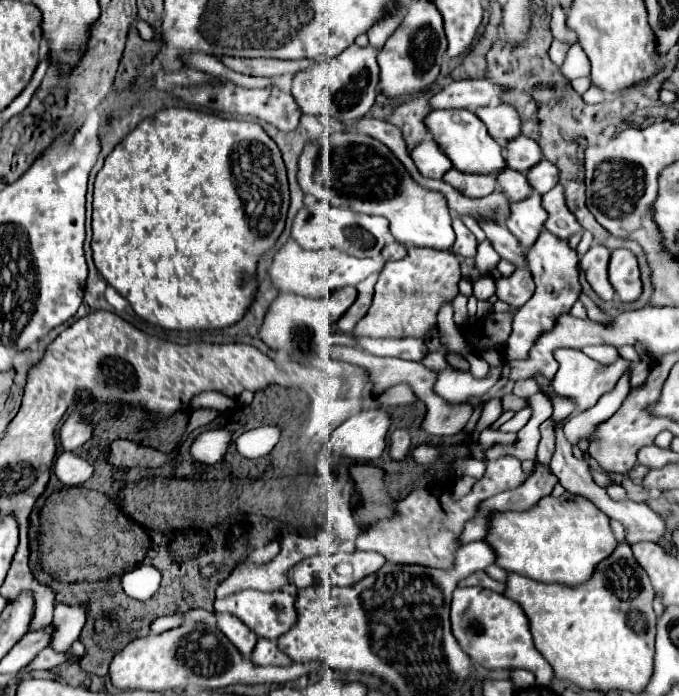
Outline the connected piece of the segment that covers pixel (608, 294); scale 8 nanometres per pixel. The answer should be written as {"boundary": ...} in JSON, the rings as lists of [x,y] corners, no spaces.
{"boundary":[[[592,245],[588,253],[580,259],[582,271],[586,273],[586,281],[602,301],[614,301],[614,289],[608,281],[608,271],[606,271],[608,259],[610,259],[610,249],[604,245]]]}

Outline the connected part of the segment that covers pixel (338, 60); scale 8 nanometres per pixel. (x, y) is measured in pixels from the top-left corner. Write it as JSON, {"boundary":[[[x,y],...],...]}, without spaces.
{"boundary":[[[350,45],[334,59],[322,59],[314,67],[304,69],[292,79],[292,95],[304,115],[320,117],[324,113],[332,115],[336,121],[350,125],[370,113],[376,103],[378,87],[378,65],[374,47]]]}

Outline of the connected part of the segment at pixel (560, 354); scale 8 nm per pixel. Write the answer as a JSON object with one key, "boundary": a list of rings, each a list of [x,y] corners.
{"boundary":[[[558,349],[554,357],[556,357],[556,361],[560,363],[560,369],[558,369],[558,373],[554,375],[552,387],[554,387],[554,391],[558,391],[560,395],[566,395],[566,397],[574,399],[574,403],[578,405],[580,411],[586,411],[586,409],[590,409],[590,407],[594,407],[596,401],[598,401],[604,393],[612,391],[612,389],[616,387],[618,379],[626,373],[626,367],[630,365],[630,361],[626,361],[626,359],[622,359],[622,357],[620,357],[616,363],[612,363],[612,365],[600,365],[600,363],[596,363],[594,359],[590,359],[588,355],[584,355],[582,351],[576,351],[576,349]]]}

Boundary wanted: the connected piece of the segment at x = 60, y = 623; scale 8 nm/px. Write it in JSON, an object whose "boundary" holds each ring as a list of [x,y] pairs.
{"boundary":[[[54,607],[54,631],[52,631],[52,649],[60,655],[66,655],[68,663],[80,663],[80,657],[72,655],[72,643],[78,639],[86,621],[86,609],[82,607]]]}

